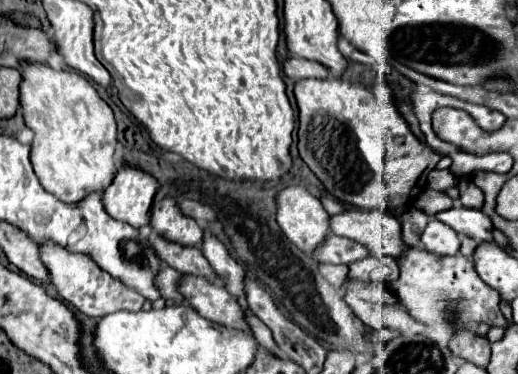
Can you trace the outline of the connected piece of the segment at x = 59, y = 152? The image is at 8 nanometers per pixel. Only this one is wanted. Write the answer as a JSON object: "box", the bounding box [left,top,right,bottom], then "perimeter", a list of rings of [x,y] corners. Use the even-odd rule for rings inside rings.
{"box":[20,63,118,205],"perimeter":[[[22,63],[24,75],[20,85],[20,105],[24,109],[24,121],[34,131],[30,161],[42,183],[42,187],[58,197],[66,205],[78,205],[90,193],[102,193],[108,187],[118,171],[114,159],[116,151],[116,121],[112,109],[98,97],[96,89],[82,75],[70,71],[54,71],[48,65]]]}

